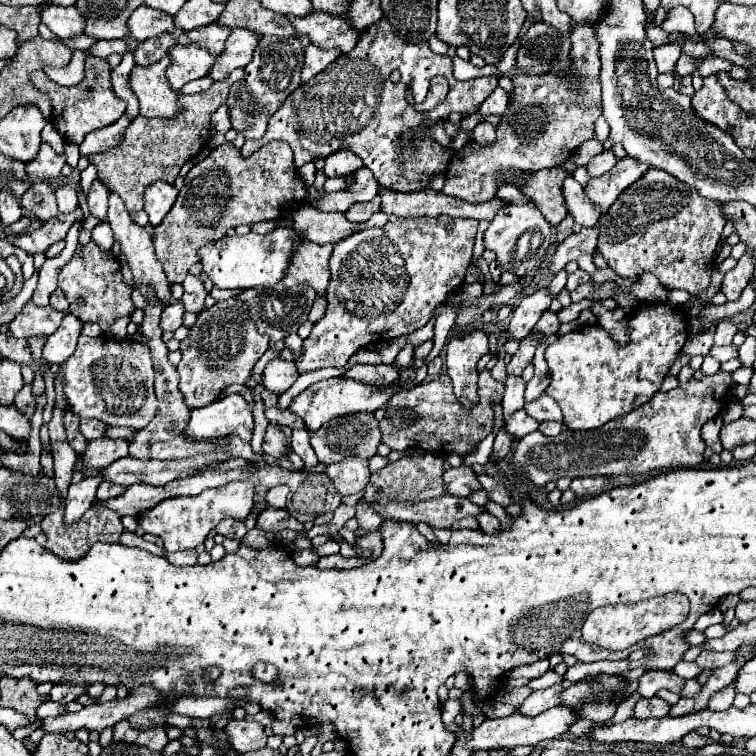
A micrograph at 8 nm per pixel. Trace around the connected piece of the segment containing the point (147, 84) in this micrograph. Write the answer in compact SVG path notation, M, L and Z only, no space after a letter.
M165 56L161 62L153 66L135 66L131 72L131 88L139 98L139 114L141 116L157 116L157 118L173 118L183 110L177 106L181 96L179 90L171 90L167 82L165 70L171 66L171 58Z

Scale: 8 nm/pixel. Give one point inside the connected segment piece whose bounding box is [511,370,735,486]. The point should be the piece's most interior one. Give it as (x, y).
(665, 435)

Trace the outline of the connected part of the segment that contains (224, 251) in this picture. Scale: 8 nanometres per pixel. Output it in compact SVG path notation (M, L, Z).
M281 222L279 228L261 236L249 232L245 236L225 236L219 242L203 246L197 250L203 272L211 278L215 288L227 290L245 290L245 288L271 288L283 280L287 270L287 260L291 258L291 250L295 248L293 238L301 238L293 228L287 228Z

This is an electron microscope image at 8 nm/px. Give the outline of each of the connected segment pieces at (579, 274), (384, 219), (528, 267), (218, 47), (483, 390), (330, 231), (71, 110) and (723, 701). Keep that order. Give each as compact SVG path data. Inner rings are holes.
M575 270L573 274L569 274L569 280L567 280L567 284L565 284L565 288L569 290L569 292L573 292L579 284L583 284L583 282L589 282L591 280L591 276L589 274L585 274L585 270Z
M383 212L375 213L367 222L362 223L362 226L357 231L381 227L389 221L389 216Z
M533 202L503 206L503 210L495 214L485 232L485 248L497 254L497 262L501 268L507 268L509 264L509 272L517 274L519 278L527 276L533 268L539 266L549 248L549 240L551 240L551 224L543 218L543 214Z
M209 24L209 26L191 30L189 38L193 44L207 46L211 50L211 54L221 54L225 50L225 40L229 34L231 34L231 28L219 26L219 24Z
M483 370L479 374L479 404L471 410L459 406L455 402L453 386L447 374L441 374L433 382L419 384L413 390L397 390L377 412L375 418L379 420L379 428L383 432L383 442L391 450L405 450L405 448L417 448L425 452L445 452L451 454L467 454L473 446L477 446L491 430L493 430L493 412L491 404L501 402L505 386L495 382L489 374L489 370Z
M309 202L301 204L299 210L293 214L295 220L295 230L299 230L299 234L315 244L335 244L343 238L347 238L349 234L353 234L355 226L353 222L349 222L345 218L345 214L339 212L319 212L317 208L313 208Z
M89 56L85 62L85 80L77 86L59 86L55 82L51 82L47 78L45 86L41 88L47 96L49 102L53 106L53 114L51 114L51 122L55 124L55 128L59 130L59 134L75 144L81 144L83 138L99 128L105 128L113 122L117 122L121 118L121 114L125 112L125 102L121 98L115 96L113 86L111 86L111 66L107 60L97 58L97 56Z
M727 686L727 690L723 690L723 692L715 694L715 698L711 698L709 708L711 710L727 710L733 704L733 698L735 698L735 690L733 690L733 686Z

